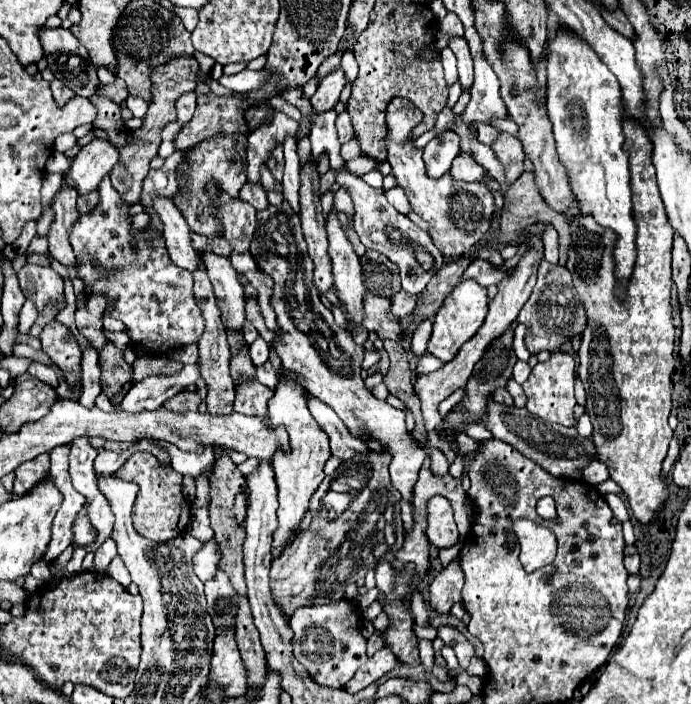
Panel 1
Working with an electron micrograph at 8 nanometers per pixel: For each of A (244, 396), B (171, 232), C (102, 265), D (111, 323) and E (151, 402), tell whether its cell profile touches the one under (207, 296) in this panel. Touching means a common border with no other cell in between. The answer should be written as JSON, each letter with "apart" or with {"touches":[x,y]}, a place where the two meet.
{"A":{"touches":[233,396]},"B":{"touches":[198,262]},"C":{"touches":[198,306]},"D":"apart","E":{"touches":[200,368]}}

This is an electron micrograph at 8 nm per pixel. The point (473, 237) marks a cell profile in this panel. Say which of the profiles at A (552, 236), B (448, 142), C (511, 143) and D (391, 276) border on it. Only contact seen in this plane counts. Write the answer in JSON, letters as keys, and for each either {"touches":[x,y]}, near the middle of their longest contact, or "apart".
{"A":"apart","B":{"touches":[425,168]},"C":"apart","D":"apart"}

